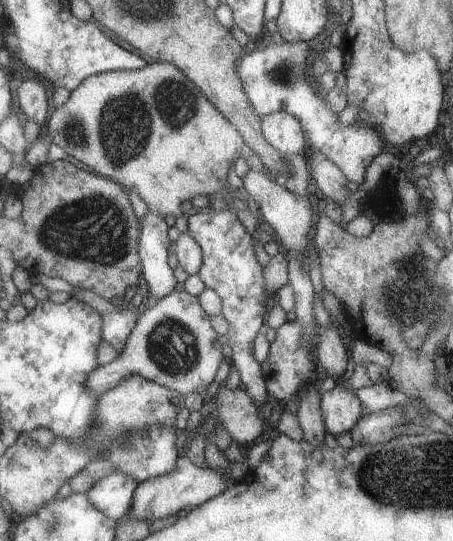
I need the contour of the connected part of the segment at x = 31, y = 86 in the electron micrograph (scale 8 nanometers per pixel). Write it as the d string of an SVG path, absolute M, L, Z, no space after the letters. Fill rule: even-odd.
M41 80L21 81L20 86L16 89L16 96L17 105L25 115L25 119L43 128L49 116L47 111L52 107Z

